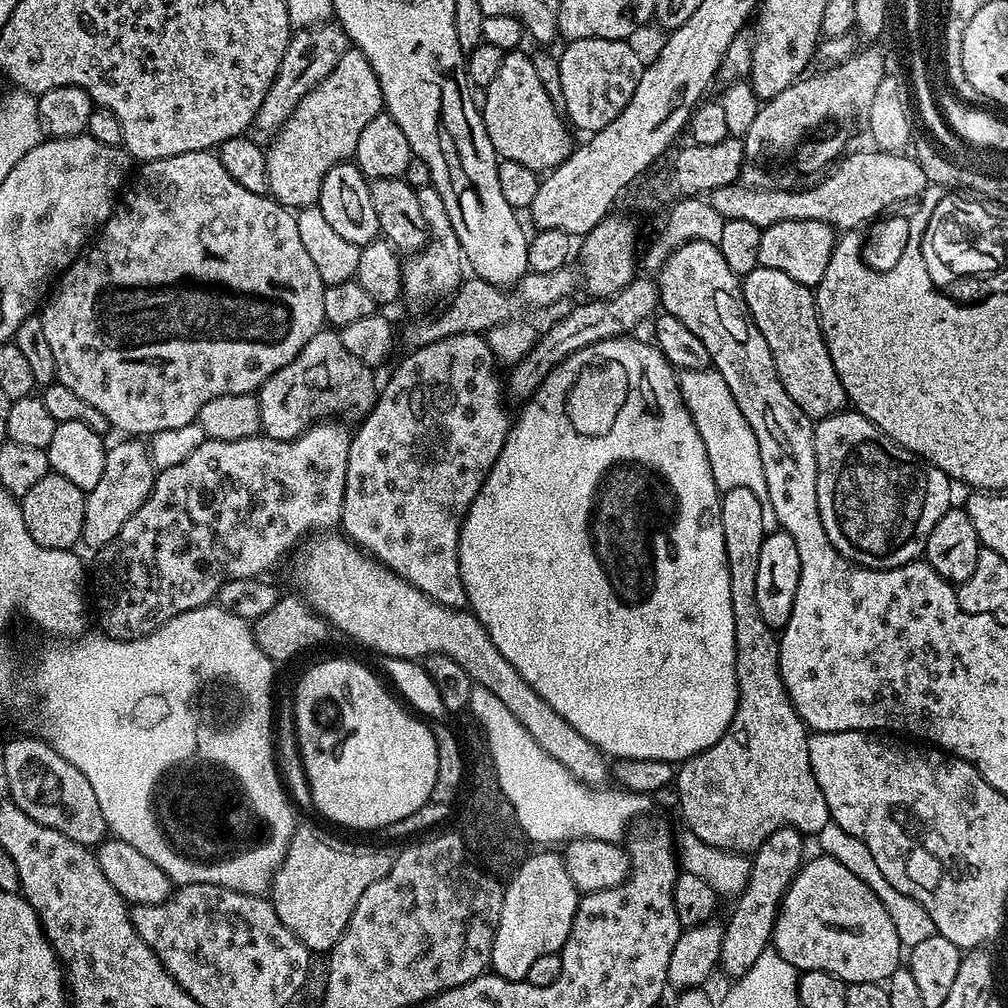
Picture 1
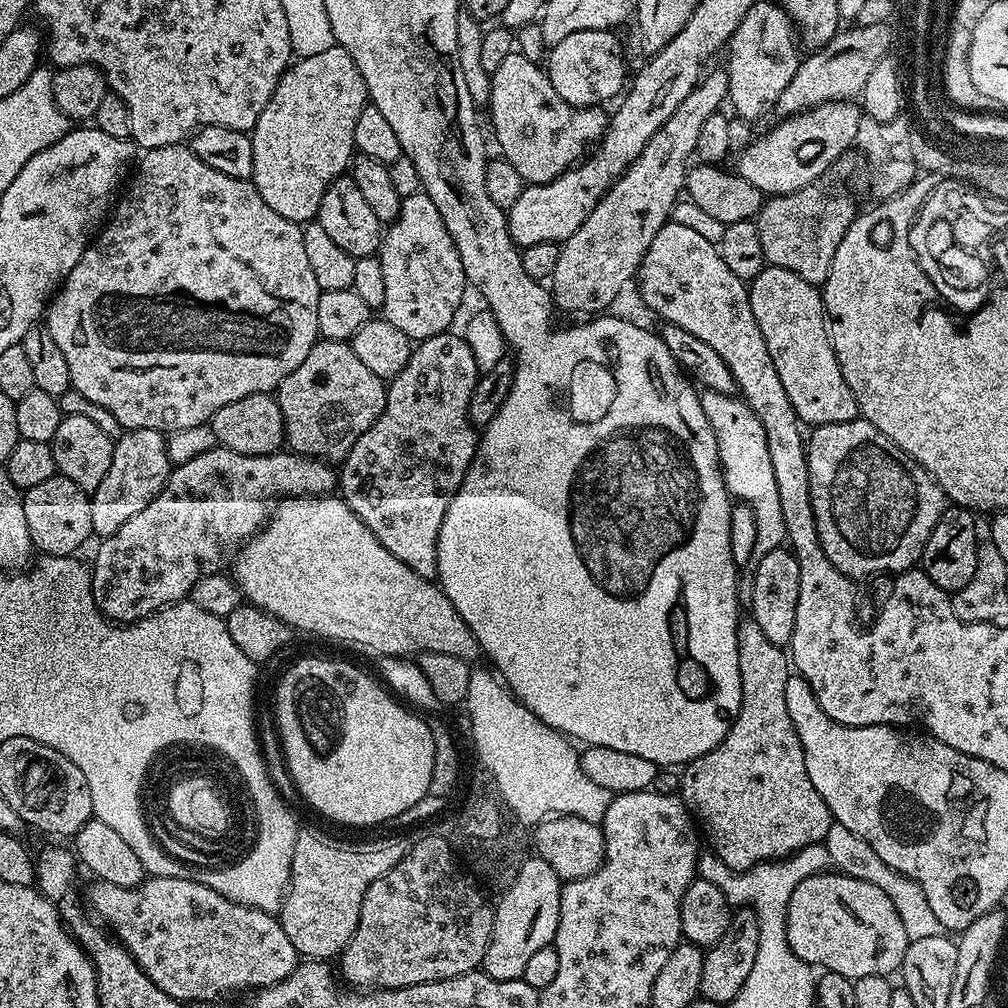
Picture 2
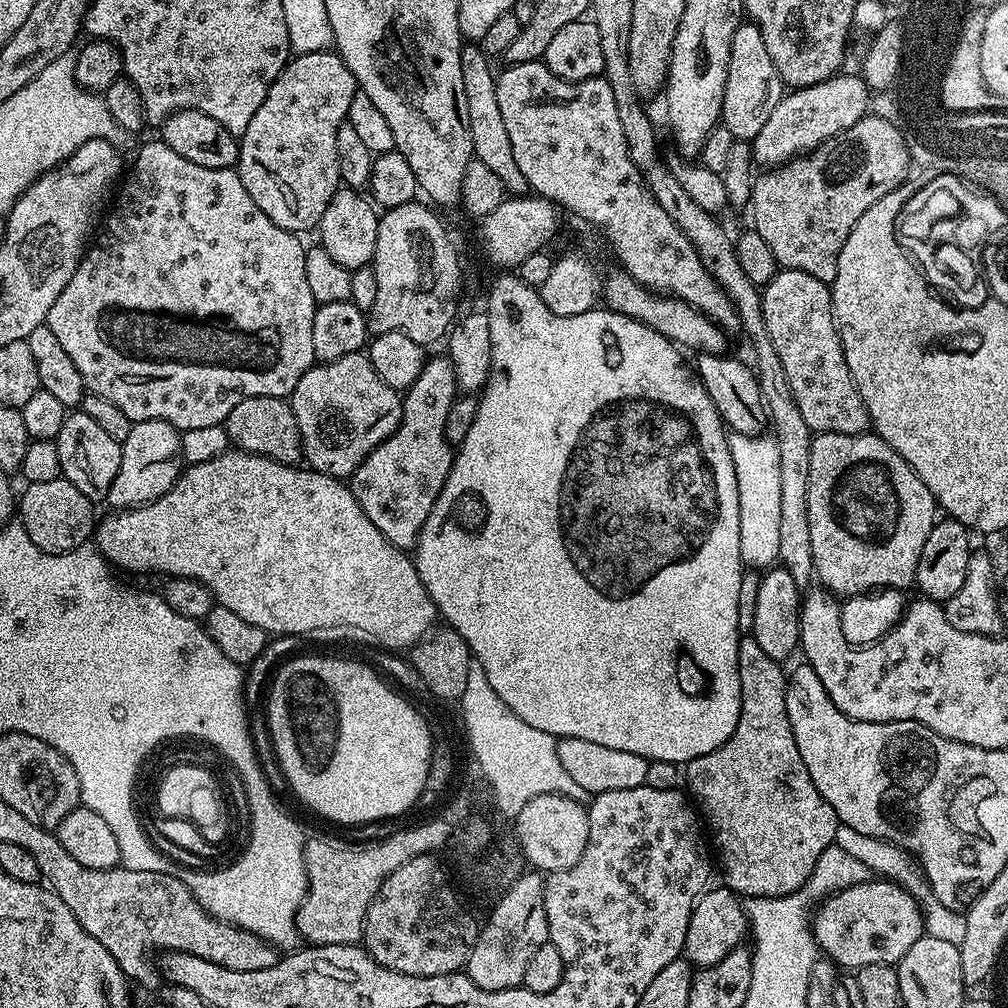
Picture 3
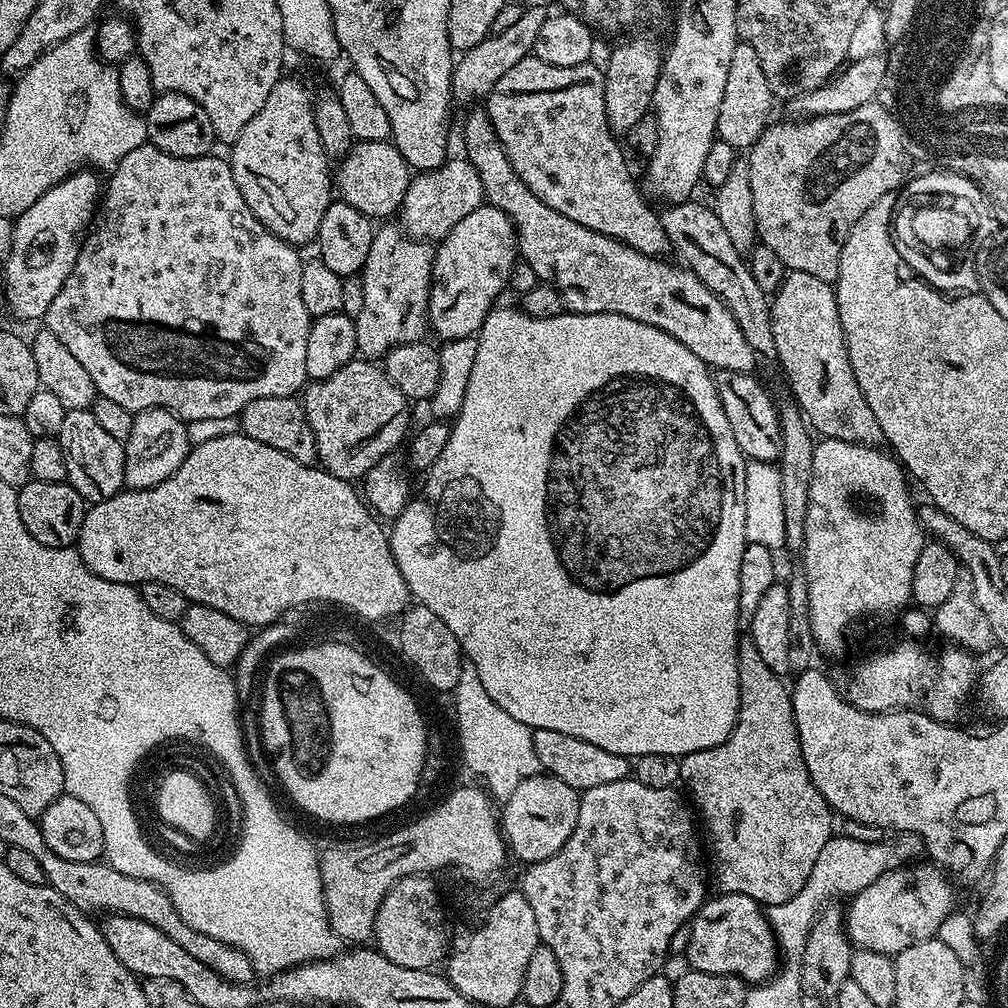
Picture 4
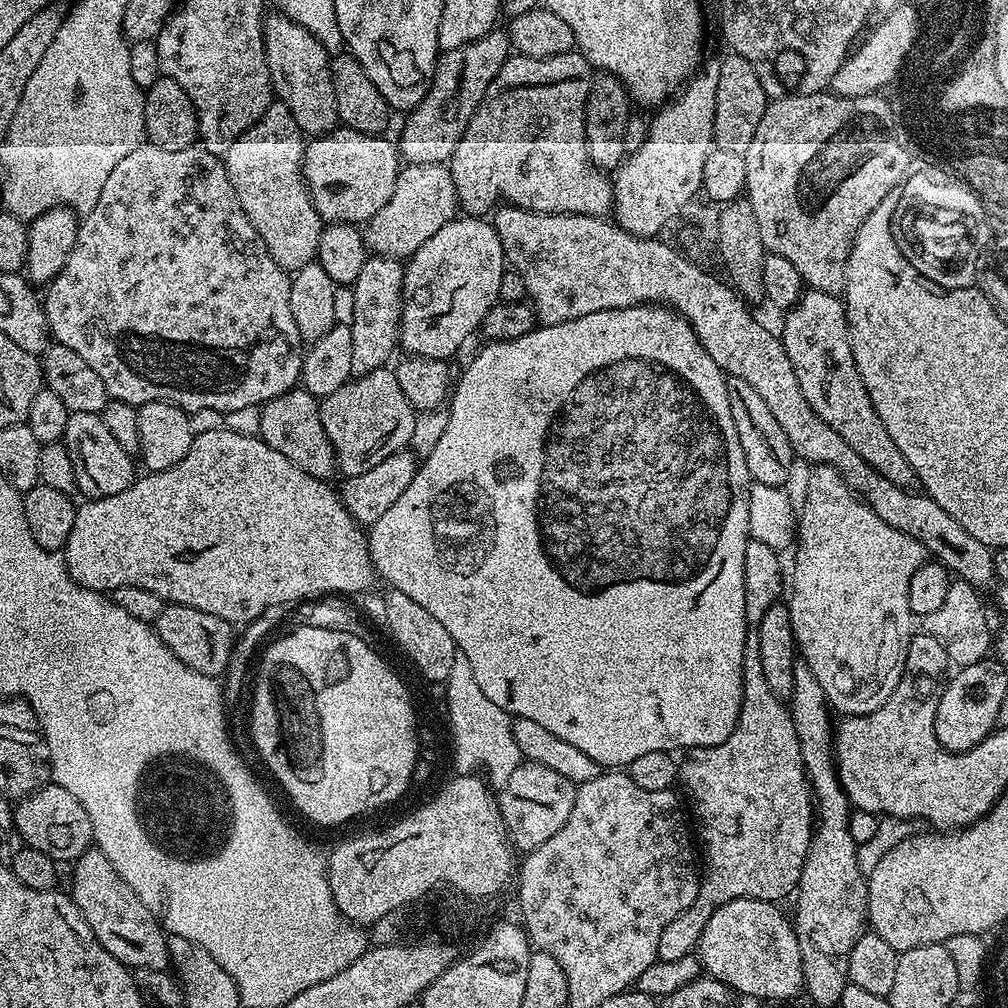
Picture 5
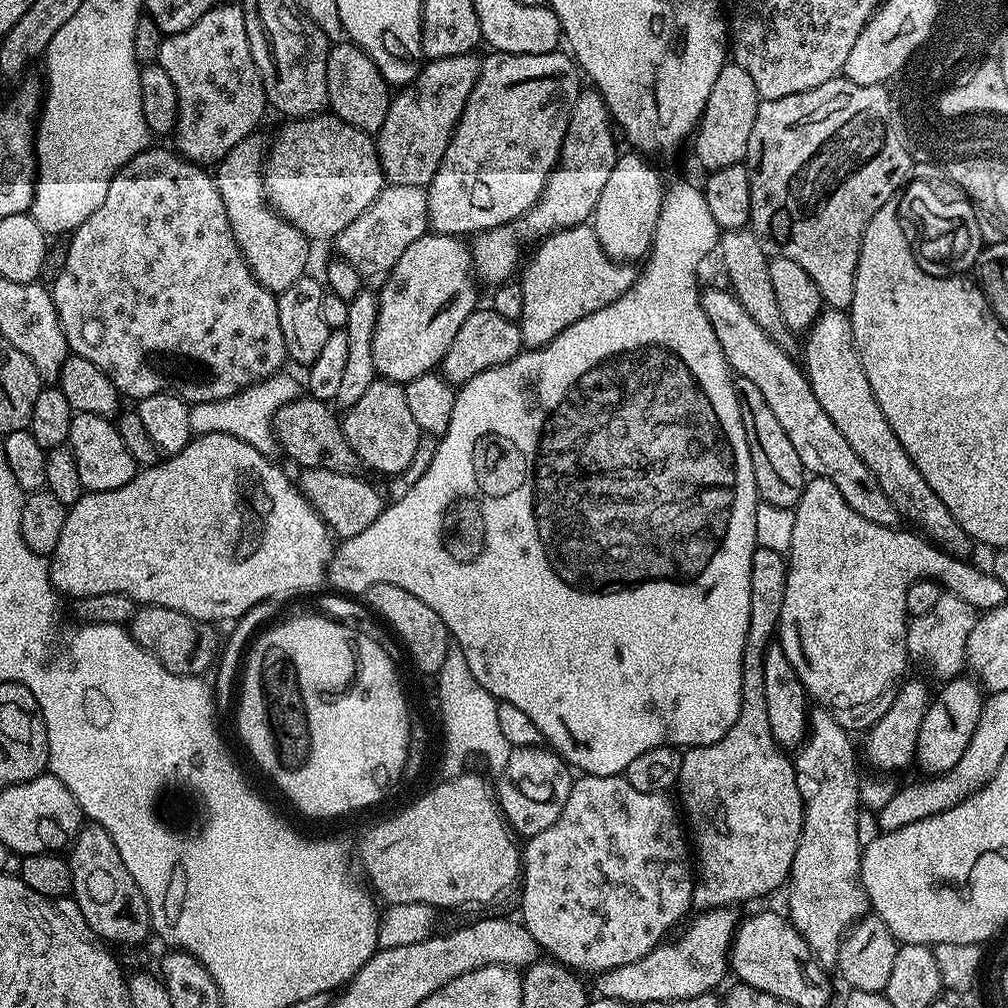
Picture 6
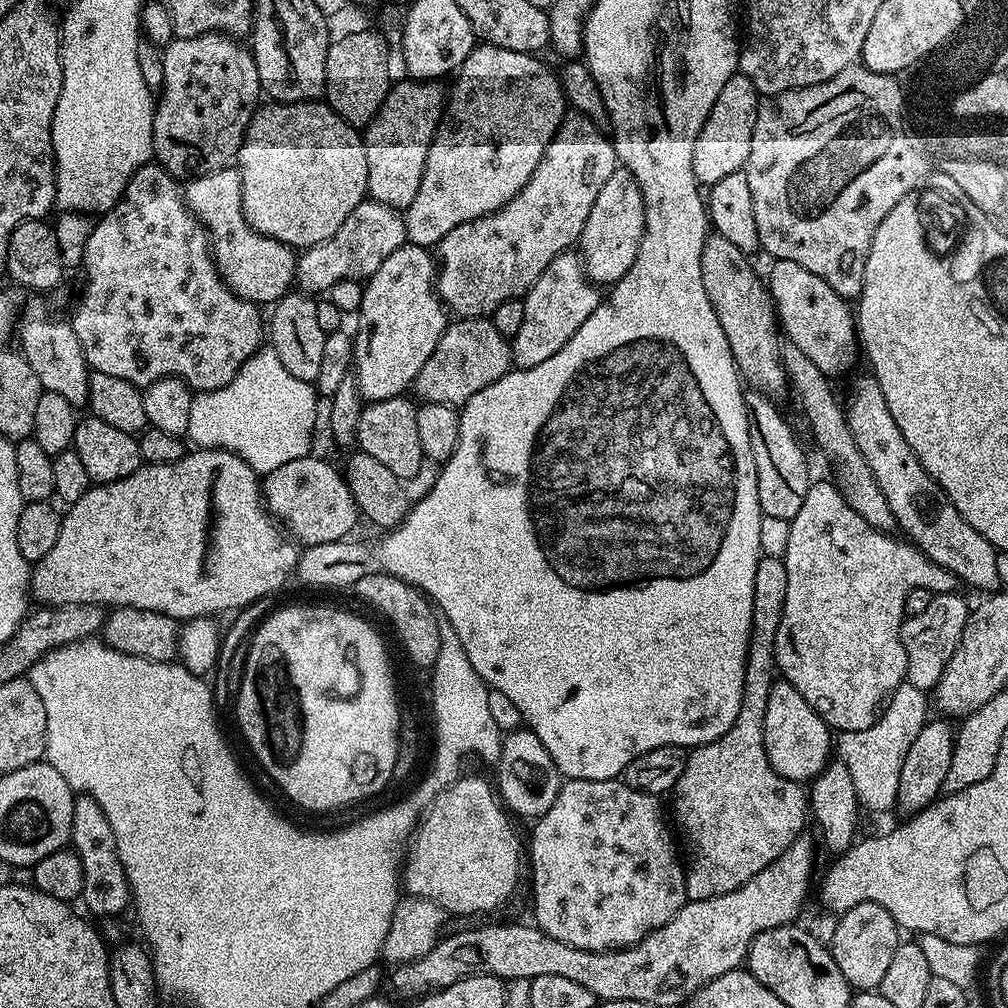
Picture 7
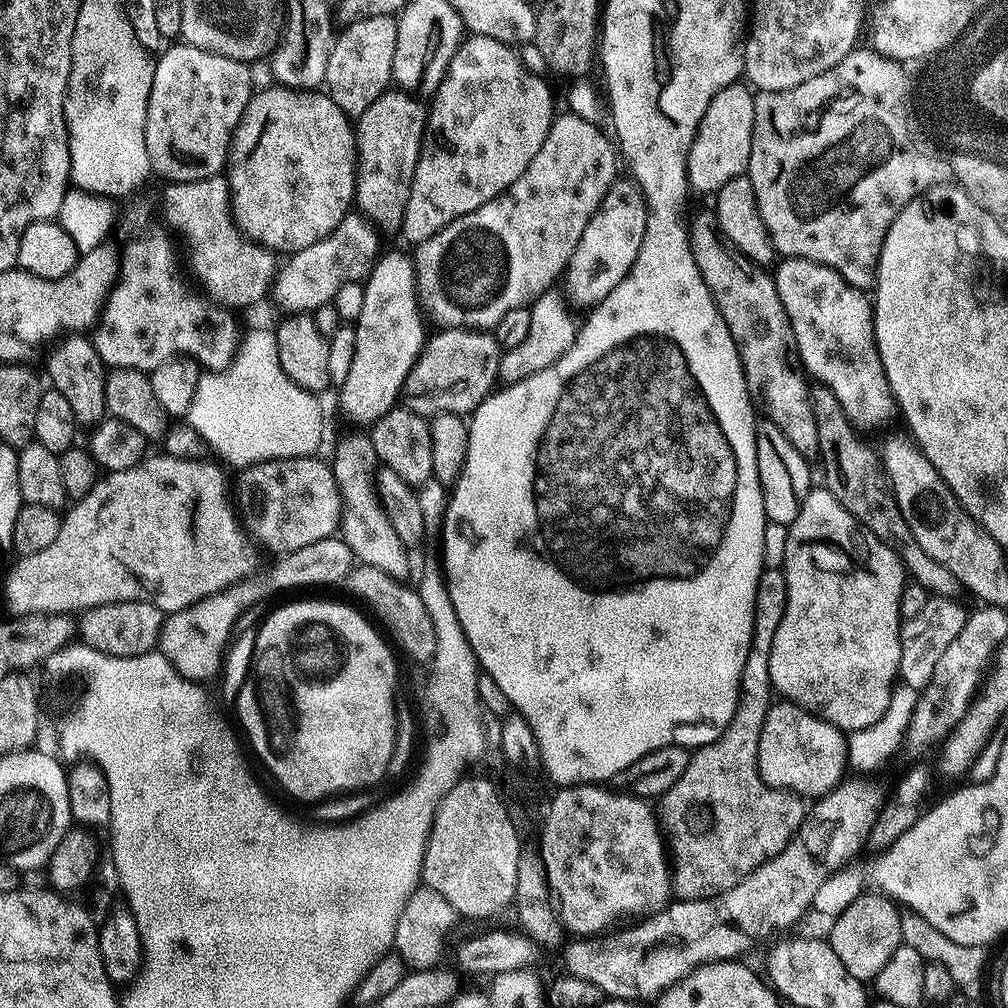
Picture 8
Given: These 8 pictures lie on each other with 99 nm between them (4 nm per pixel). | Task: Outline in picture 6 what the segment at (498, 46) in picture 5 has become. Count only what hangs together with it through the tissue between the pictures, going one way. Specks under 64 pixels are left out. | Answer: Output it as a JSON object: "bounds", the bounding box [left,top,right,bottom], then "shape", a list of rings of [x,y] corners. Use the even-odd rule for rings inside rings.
{"bounds":[375,54,481,189],"shape":[[[476,54],[467,56],[451,56],[428,60],[421,67],[414,79],[399,89],[400,92],[391,97],[386,110],[386,122],[382,122],[379,132],[375,133],[376,153],[384,171],[388,184],[398,186],[418,186],[427,189],[431,184],[438,166],[442,162],[442,154],[446,154],[446,146],[450,146],[450,138],[456,129],[456,123],[462,118],[462,110],[466,106],[466,98],[470,98],[470,90],[474,90],[474,82],[480,73],[481,57]]]}

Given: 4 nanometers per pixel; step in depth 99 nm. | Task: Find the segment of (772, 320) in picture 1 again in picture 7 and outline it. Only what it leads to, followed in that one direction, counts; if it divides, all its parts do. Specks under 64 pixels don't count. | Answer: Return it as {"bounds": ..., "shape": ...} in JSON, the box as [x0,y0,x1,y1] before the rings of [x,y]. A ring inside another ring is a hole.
{"bounds":[843,374,1000,594],"shape":[[[871,374],[858,377],[843,407],[850,434],[854,434],[854,442],[858,450],[862,450],[862,458],[866,458],[866,466],[870,466],[882,494],[886,494],[886,502],[890,502],[897,529],[938,566],[950,570],[961,585],[981,588],[984,594],[995,593],[1000,588],[996,561],[998,549],[982,538],[982,534],[962,518],[962,514],[958,514],[954,502],[950,502],[948,495],[930,478],[930,474],[926,474],[922,462],[918,462],[914,450],[910,450],[906,438],[902,438],[902,430],[898,430],[890,406],[886,406],[886,398],[876,377]]]}

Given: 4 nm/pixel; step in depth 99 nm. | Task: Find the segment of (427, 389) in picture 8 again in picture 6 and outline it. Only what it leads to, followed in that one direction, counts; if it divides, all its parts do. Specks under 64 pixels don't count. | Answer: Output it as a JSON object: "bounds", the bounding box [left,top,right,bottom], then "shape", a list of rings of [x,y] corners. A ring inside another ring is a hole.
{"bounds":[442,306,524,386],"shape":[[[480,306],[462,322],[454,342],[450,342],[450,350],[446,350],[442,361],[442,375],[449,384],[459,386],[494,366],[510,362],[523,348],[524,339],[517,321],[502,318],[490,306]]]}

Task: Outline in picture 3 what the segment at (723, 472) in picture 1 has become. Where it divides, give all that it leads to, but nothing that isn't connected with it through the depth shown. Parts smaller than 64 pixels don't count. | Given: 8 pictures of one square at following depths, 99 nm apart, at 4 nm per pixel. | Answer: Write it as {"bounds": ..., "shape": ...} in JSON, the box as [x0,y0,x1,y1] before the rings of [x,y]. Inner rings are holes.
{"bounds":[728,432,781,570],"shape":[[[732,432],[728,437],[728,445],[734,458],[734,474],[738,478],[740,563],[752,570],[764,570],[780,559],[778,525],[781,488],[776,437],[771,434]]]}

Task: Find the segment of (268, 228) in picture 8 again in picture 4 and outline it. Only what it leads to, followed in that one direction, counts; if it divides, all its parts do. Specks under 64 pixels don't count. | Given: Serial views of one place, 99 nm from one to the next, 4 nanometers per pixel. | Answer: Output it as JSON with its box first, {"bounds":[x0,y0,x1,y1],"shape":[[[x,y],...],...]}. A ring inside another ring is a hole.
{"bounds":[334,140,410,218],"shape":[[[388,140],[353,143],[352,149],[339,161],[340,169],[334,172],[334,188],[339,199],[344,200],[363,216],[392,218],[400,211],[400,204],[406,198],[410,169],[395,144]]]}

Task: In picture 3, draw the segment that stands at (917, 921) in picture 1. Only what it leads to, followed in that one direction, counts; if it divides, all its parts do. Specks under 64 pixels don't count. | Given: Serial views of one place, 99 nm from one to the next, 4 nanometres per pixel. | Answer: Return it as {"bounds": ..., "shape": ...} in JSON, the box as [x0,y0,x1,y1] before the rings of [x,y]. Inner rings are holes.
{"bounds":[835,824,966,946],"shape":[[[841,824],[839,830],[836,831],[835,843],[842,850],[846,850],[846,854],[851,854],[857,862],[862,862],[862,866],[866,866],[869,873],[890,880],[893,884],[909,892],[920,905],[920,913],[924,915],[924,931],[927,935],[942,938],[942,942],[950,942],[957,946],[962,942],[962,938],[966,938],[965,913],[950,910],[946,906],[942,906],[942,902],[938,902],[938,898],[932,893],[924,867],[912,853],[907,852],[904,848],[899,848],[896,844],[886,842],[882,838],[870,838],[870,834],[861,834],[858,830],[850,830],[850,826],[845,824]]]}

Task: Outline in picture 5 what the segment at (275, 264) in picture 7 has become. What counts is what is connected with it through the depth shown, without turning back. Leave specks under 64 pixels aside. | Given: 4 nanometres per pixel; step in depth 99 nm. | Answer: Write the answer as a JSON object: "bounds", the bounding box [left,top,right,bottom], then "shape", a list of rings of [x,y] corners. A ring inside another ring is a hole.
{"bounds":[223,102,326,274],"shape":[[[274,102],[259,122],[246,130],[223,157],[234,194],[238,194],[242,210],[246,210],[246,218],[250,218],[262,242],[266,242],[266,250],[270,250],[274,262],[289,274],[316,260],[316,251],[326,227],[304,180],[305,143],[306,137],[298,122],[294,122],[294,114],[290,114],[284,104]]]}

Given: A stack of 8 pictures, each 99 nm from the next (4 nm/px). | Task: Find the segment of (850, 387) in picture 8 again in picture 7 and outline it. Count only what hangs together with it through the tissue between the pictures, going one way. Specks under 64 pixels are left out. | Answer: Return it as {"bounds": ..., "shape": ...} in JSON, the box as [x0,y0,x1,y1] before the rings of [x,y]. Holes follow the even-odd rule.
{"bounds":[766,259,858,378],"shape":[[[773,259],[771,261],[772,269],[766,275],[768,291],[772,293],[772,301],[776,303],[776,319],[779,320],[783,335],[787,343],[798,346],[818,370],[822,370],[830,378],[837,378],[843,372],[848,372],[852,368],[852,363],[858,356],[858,320],[854,315],[854,308],[848,305],[849,301],[838,295],[822,278],[810,274],[806,266],[798,266],[798,262],[789,260]]]}

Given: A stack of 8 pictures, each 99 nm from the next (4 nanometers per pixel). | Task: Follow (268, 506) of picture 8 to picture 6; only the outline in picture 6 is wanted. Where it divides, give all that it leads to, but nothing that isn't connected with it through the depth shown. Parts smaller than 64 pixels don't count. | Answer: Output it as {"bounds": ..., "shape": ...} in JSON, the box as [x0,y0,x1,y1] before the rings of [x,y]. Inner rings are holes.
{"bounds":[298,468,386,541],"shape":[[[305,468],[299,473],[298,487],[301,494],[314,506],[316,513],[324,519],[324,525],[333,537],[341,541],[362,534],[370,522],[374,522],[384,513],[386,499],[372,484],[359,480],[356,474],[347,476],[325,468]]]}

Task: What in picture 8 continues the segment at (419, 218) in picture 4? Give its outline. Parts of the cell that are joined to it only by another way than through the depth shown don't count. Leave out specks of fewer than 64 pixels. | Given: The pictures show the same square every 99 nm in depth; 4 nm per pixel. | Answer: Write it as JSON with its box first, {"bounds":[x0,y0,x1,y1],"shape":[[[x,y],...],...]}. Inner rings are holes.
{"bounds":[270,214,381,314],"shape":[[[349,214],[326,238],[314,242],[314,246],[306,246],[306,250],[298,250],[287,257],[288,264],[281,263],[272,281],[270,300],[273,300],[284,314],[311,314],[323,304],[332,303],[334,294],[346,282],[363,281],[372,271],[372,265],[381,251],[377,231],[359,214]]]}

